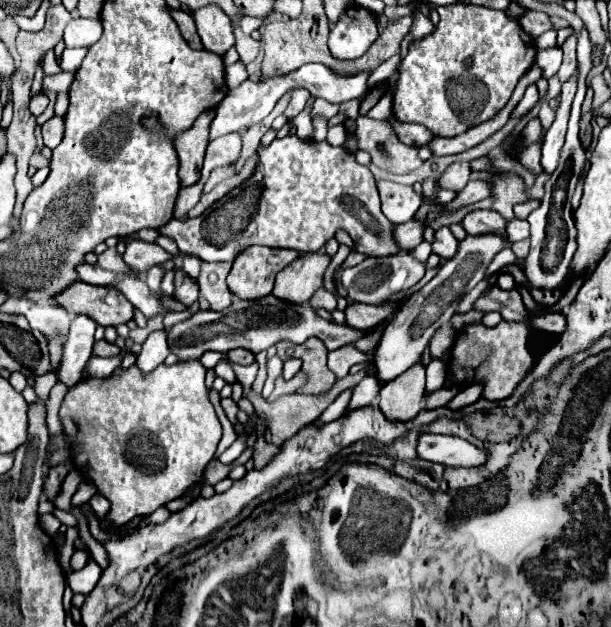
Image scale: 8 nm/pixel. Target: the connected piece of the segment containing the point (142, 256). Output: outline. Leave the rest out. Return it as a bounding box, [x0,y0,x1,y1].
[122,237,172,273]

